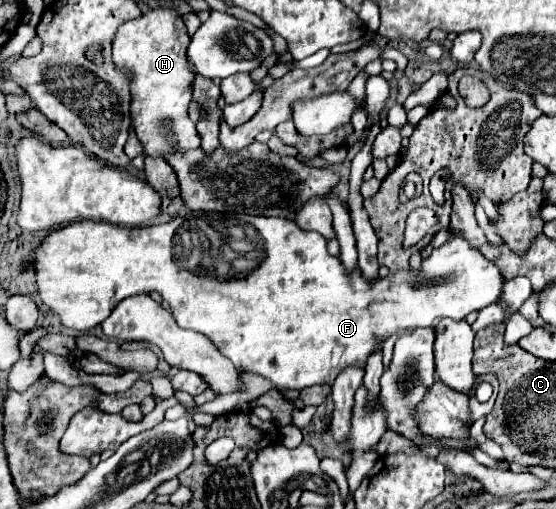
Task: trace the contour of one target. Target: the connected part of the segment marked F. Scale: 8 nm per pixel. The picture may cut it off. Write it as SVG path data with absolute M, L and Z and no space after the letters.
M187 212L187 214L179 214L177 218L173 218L167 224L159 224L159 226L147 226L147 228L119 228L119 226L111 226L107 222L73 222L61 230L51 232L37 248L37 260L35 260L35 270L37 270L37 284L39 284L39 292L41 292L41 302L51 308L59 318L61 324L67 328L73 328L77 332L89 332L91 328L99 326L109 314L111 310L129 296L135 294L147 294L147 292L159 292L163 296L163 300L171 306L171 312L175 316L175 322L181 328L187 330L195 330L205 334L207 338L211 338L211 342L219 348L219 352L223 356L227 356L235 368L239 372L255 372L265 376L267 380L271 380L273 384L277 384L279 388L285 390L303 390L307 386L315 386L315 384L329 384L335 382L335 378L341 374L341 354L343 354L343 370L349 366L357 366L357 368L365 368L367 358L371 356L371 352L375 352L389 336L399 334L399 332L413 332L417 328L431 328L433 322L439 318L453 318L453 320L463 320L467 314L471 312L479 312L485 306L497 304L501 302L501 292L503 292L503 274L501 270L491 264L477 248L471 248L471 244L457 234L455 230L451 230L451 226L447 228L451 238L435 248L431 252L429 258L425 258L421 262L421 270L413 270L409 268L401 268L395 274L389 272L389 276L385 278L377 278L375 282L367 280L365 276L361 276L361 272L351 274L349 270L343 270L343 264L339 262L339 258L331 256L327 252L327 240L319 234L319 232L307 232L301 230L293 220L285 220L285 218L265 218L265 216L229 216L223 212Z

